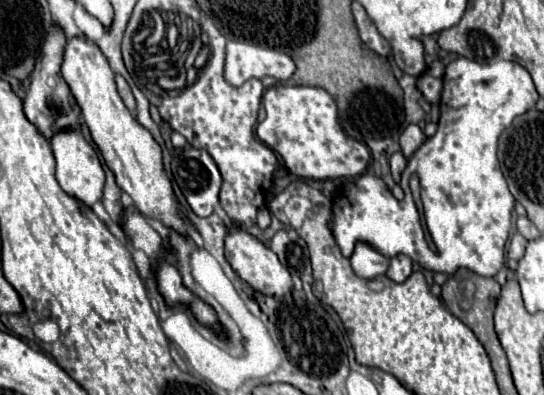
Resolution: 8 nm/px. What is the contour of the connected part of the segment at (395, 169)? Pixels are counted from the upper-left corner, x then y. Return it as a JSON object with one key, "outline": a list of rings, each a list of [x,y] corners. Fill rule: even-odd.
{"outline":[[[401,150],[397,151],[396,153],[394,153],[391,156],[389,163],[390,163],[391,175],[394,179],[394,181],[397,184],[399,184],[400,179],[401,179],[401,174],[402,174],[402,172],[407,164],[407,160],[405,159]]]}

